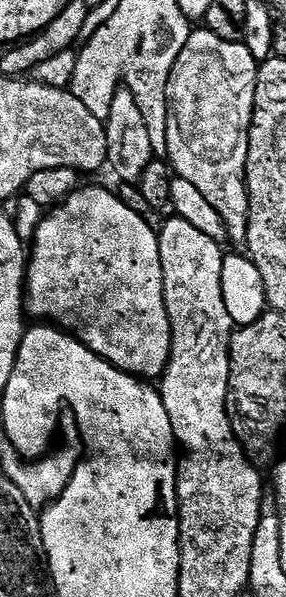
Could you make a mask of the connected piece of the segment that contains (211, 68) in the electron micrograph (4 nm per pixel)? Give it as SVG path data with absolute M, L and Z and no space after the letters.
M196 27L193 28L186 47L182 47L182 55L178 55L178 59L174 63L174 71L168 80L167 160L170 162L175 176L186 179L189 183L194 183L194 187L198 187L198 191L202 191L202 196L210 202L210 207L214 207L214 211L218 211L222 215L222 221L228 232L228 241L231 242L231 244L234 243L240 246L243 246L248 239L248 140L250 139L250 131L252 130L254 99L256 98L256 80L259 74L260 70L257 61L254 59L254 55L250 55L250 51L243 43L218 39L218 35L214 35L207 27Z

